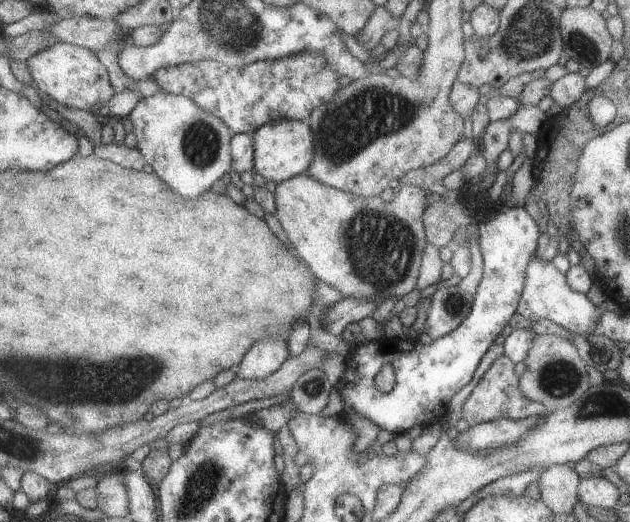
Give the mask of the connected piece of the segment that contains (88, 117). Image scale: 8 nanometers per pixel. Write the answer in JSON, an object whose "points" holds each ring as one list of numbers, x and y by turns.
{"points":[[33,81,30,86,35,89,38,97,44,104,56,111,60,117,67,119,70,123,74,123,79,129,79,134,89,137,94,146,96,144,102,144,101,126,98,123,98,120,96,120,96,115,93,115,92,112,69,108,65,105,58,104,57,101,54,101,49,95,46,95,46,93,36,88]]}

